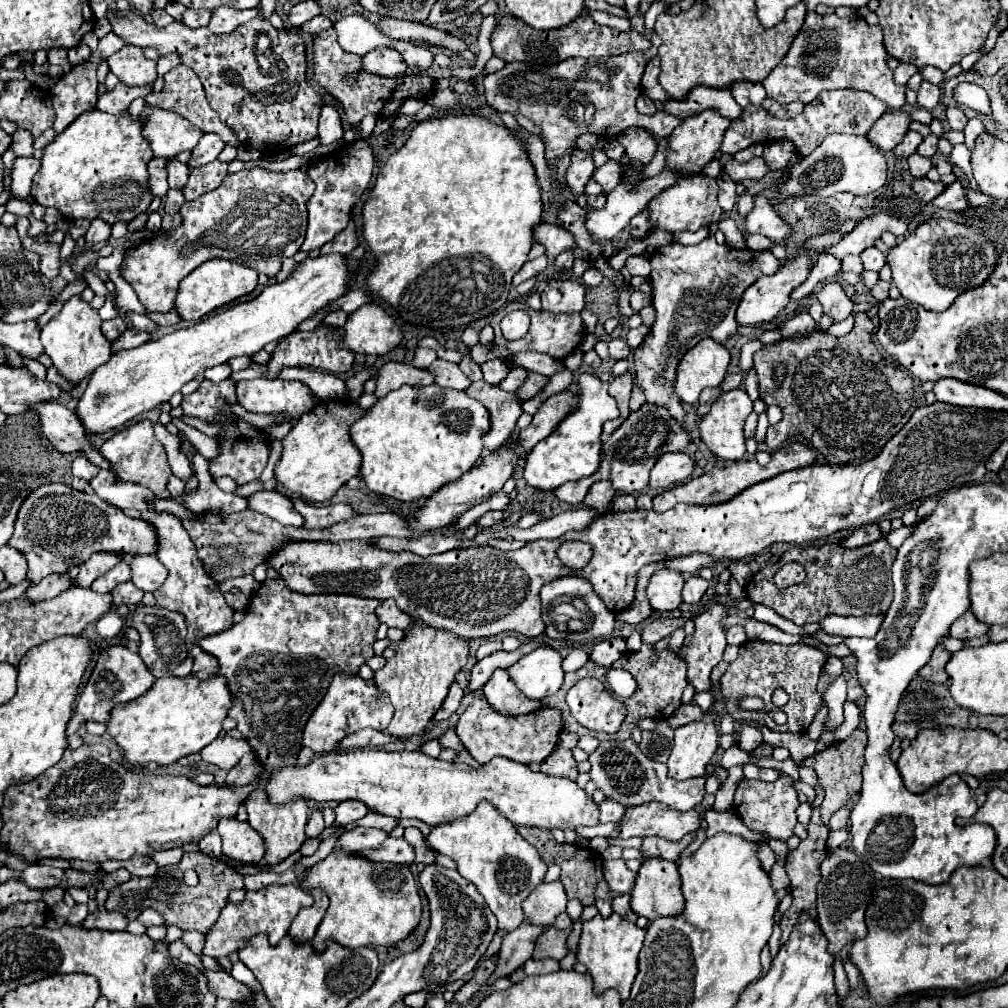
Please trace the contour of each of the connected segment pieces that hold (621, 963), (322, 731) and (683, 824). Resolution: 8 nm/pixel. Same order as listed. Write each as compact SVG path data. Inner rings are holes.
M599 914L589 922L583 922L581 940L577 946L577 962L587 966L587 972L593 978L593 988L597 994L607 988L615 988L621 994L621 1000L629 998L631 984L637 974L637 954L643 946L645 930L633 922L623 920L619 914L611 914L609 918L601 918Z
M337 674L321 700L321 704L311 714L303 730L303 746L311 748L317 754L327 754L337 748L337 742L347 734L353 734L363 728L385 730L393 716L393 708L387 698L373 686L371 680L363 680L357 674Z
M647 802L639 806L631 806L625 810L623 818L619 822L609 822L609 824L597 824L593 828L577 828L575 832L583 838L595 838L595 836L605 836L605 838L631 838L631 836L663 836L667 840L681 840L685 834L693 832L699 828L699 814L695 810L691 812L679 812L673 810L661 802Z

